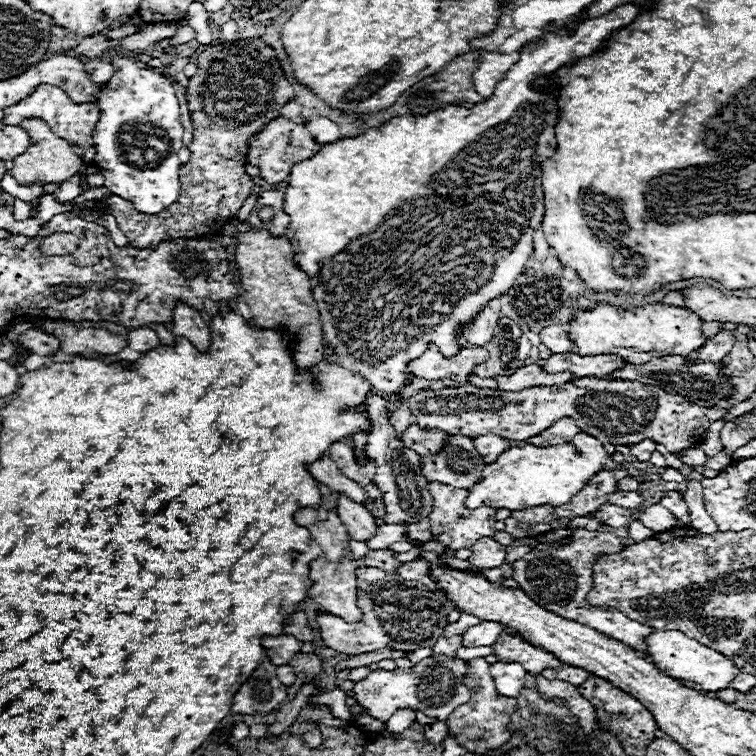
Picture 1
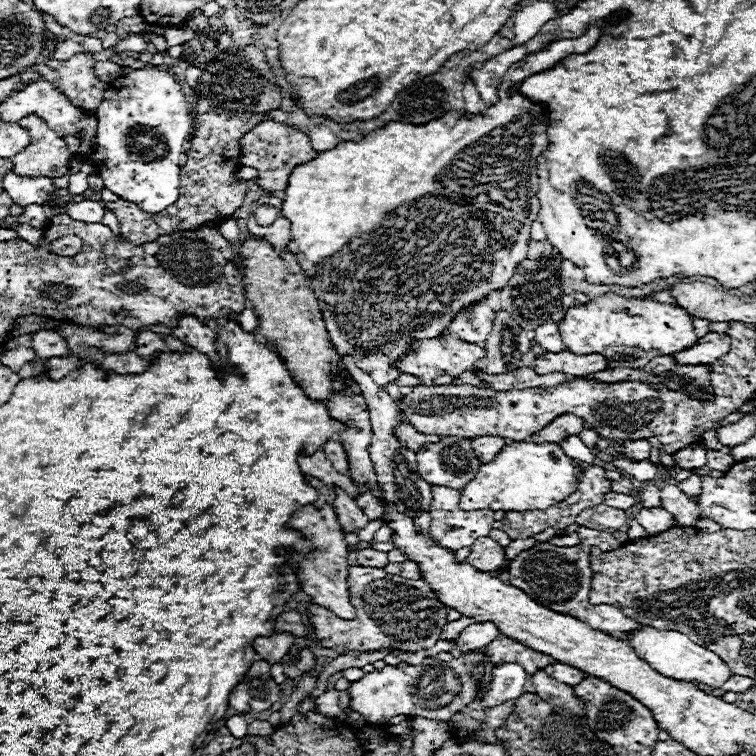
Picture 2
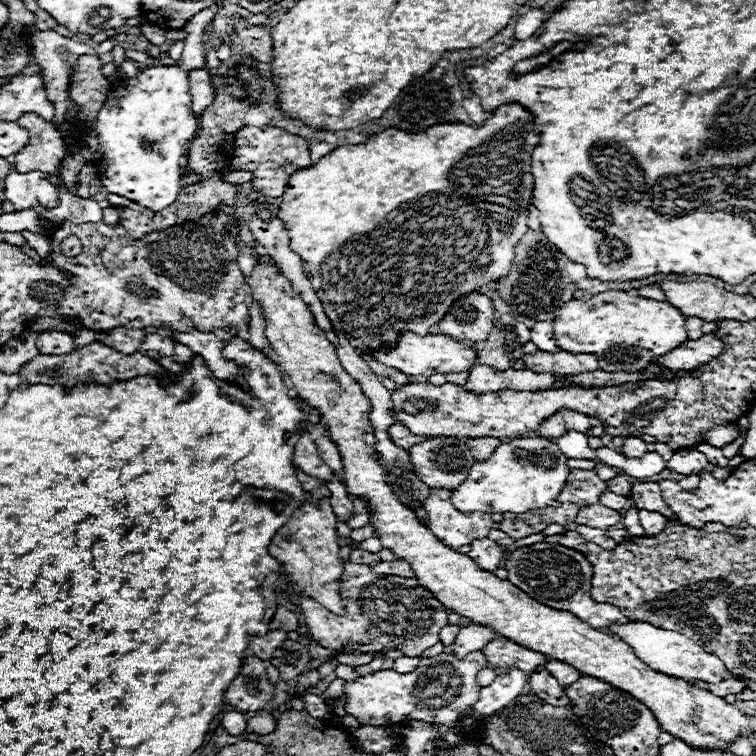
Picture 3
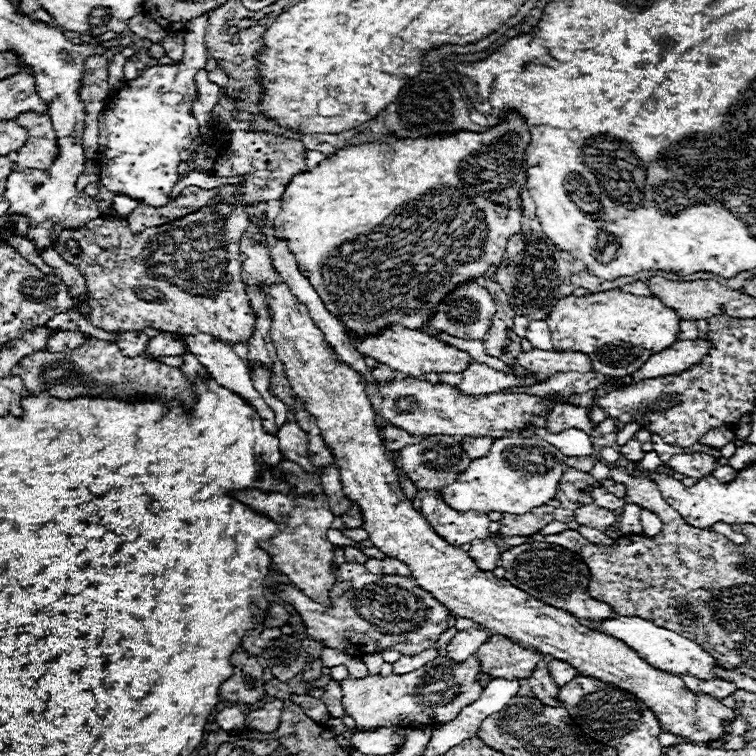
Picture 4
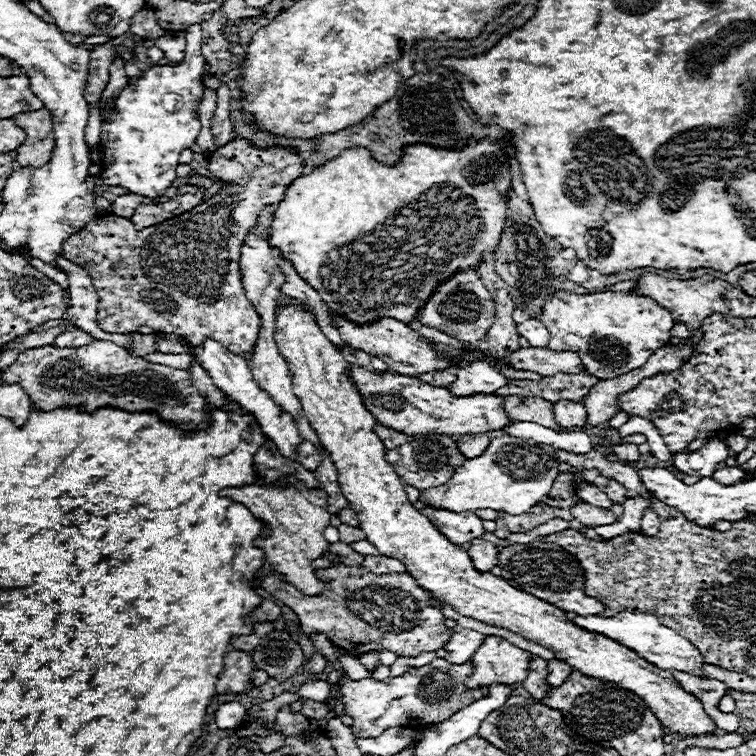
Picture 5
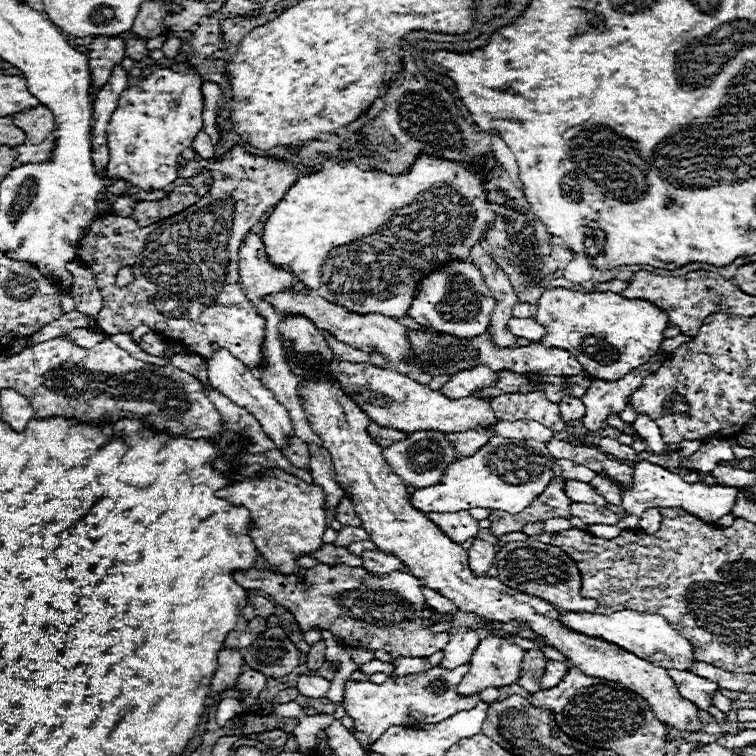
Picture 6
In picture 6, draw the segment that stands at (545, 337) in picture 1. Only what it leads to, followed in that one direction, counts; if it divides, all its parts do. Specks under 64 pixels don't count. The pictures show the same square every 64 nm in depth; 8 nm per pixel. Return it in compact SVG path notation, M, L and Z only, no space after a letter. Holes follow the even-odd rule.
M510 318L508 328L510 328L510 332L514 336L522 336L522 338L526 338L530 342L536 342L536 344L540 344L542 338L544 338L544 334L546 334L544 326L540 326L534 318L522 318L522 320Z

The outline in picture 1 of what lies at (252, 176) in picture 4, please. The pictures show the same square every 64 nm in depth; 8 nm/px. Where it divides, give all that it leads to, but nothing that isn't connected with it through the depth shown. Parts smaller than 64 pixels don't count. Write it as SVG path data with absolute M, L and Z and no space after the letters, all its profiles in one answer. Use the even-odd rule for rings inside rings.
M278 118L272 120L266 128L262 128L262 132L258 132L252 140L250 140L250 152L248 152L248 164L254 164L260 168L260 176L276 186L282 180L288 178L290 168L300 162L306 160L310 156L314 156L320 150L318 142L314 140L314 136L310 134L306 122L292 122L286 118Z

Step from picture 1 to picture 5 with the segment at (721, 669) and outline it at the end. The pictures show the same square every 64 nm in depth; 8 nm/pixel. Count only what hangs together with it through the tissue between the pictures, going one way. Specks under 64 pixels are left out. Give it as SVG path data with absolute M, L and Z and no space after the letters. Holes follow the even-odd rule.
M620 612L612 618L604 618L604 616L576 616L572 614L572 620L580 626L586 628L588 632L600 632L604 636L610 636L612 640L618 640L622 644L626 644L626 648L638 652L638 656L642 656L644 660L648 660L650 664L662 668L662 670L678 670L678 672L690 672L694 676L702 676L702 666L704 666L704 656L702 652L686 638L682 638L678 632L674 632L672 628L662 626L654 616L650 614L630 614L630 612Z

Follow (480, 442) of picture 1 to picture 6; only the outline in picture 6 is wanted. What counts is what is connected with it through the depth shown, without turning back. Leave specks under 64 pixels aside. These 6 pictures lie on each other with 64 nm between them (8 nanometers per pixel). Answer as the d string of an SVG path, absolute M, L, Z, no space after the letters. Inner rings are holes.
M470 430L470 432L458 432L458 434L446 434L448 440L454 444L456 452L464 458L468 456L474 456L486 442L488 442L488 434L482 430L482 432L476 432L476 430Z

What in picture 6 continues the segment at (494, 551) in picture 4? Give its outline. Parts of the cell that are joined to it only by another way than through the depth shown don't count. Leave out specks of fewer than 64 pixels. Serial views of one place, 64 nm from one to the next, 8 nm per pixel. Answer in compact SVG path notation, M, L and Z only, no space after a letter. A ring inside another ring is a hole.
M474 540L472 548L468 550L470 570L472 570L476 576L484 576L484 574L494 566L494 556L496 556L496 548L494 548L490 542Z

